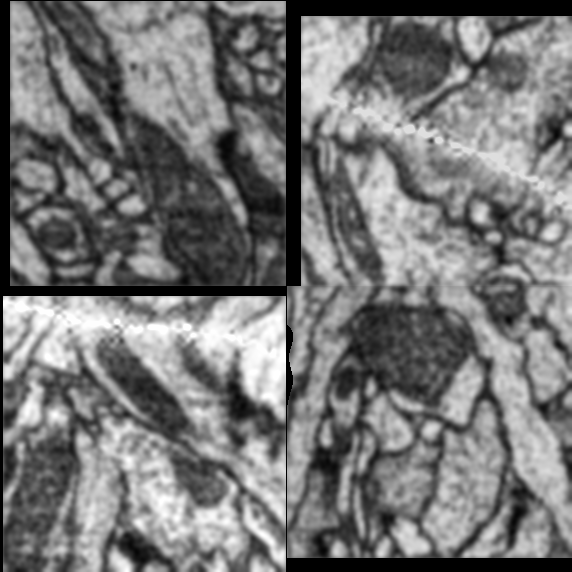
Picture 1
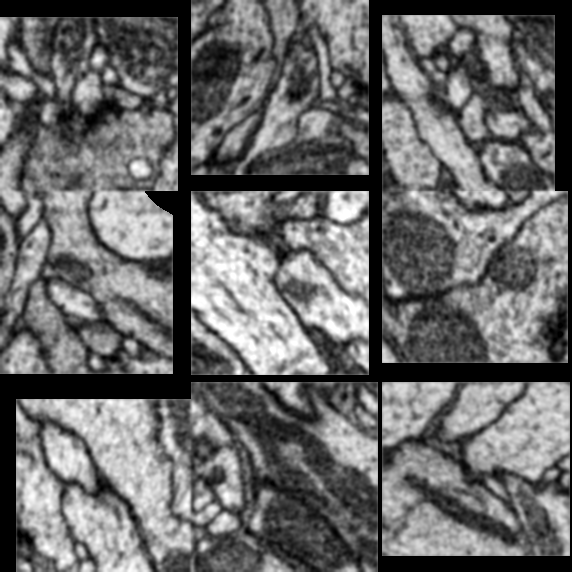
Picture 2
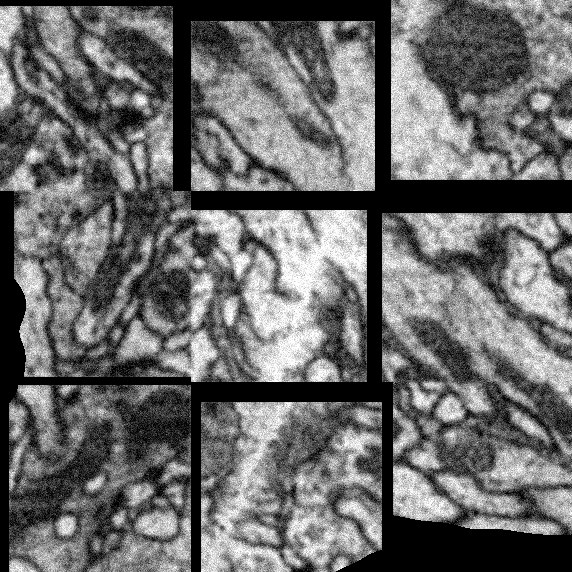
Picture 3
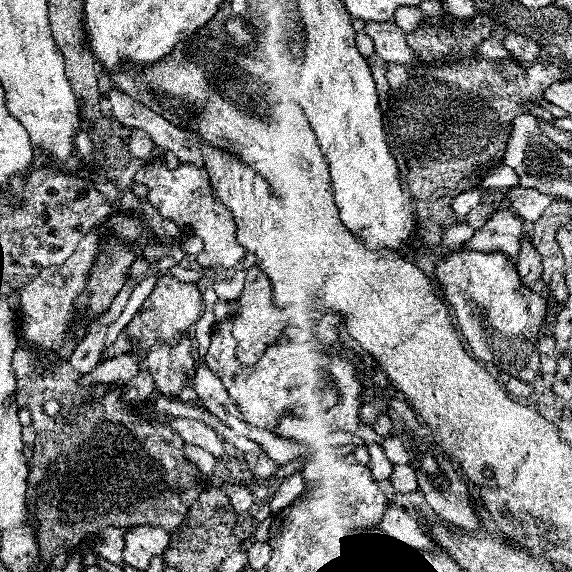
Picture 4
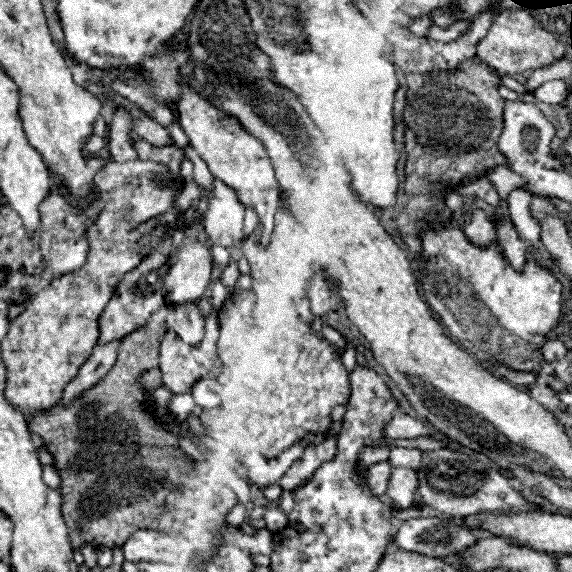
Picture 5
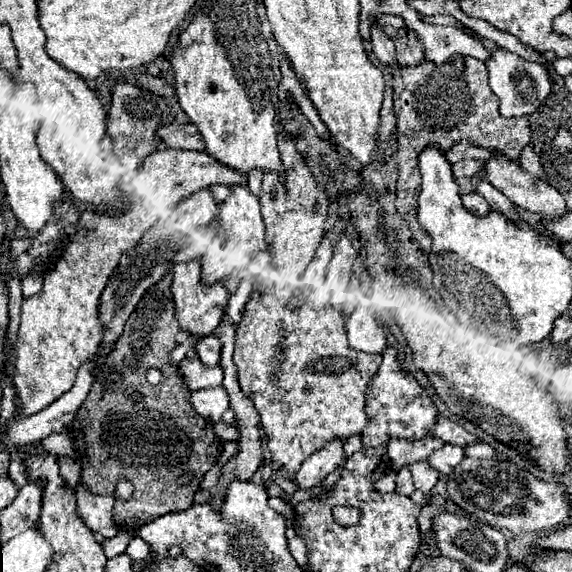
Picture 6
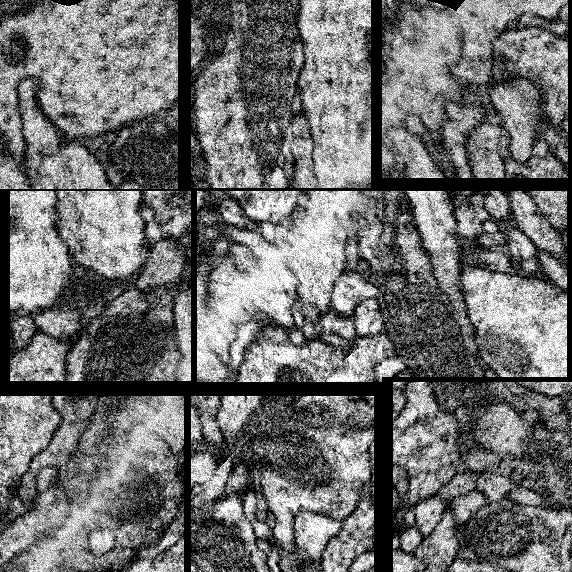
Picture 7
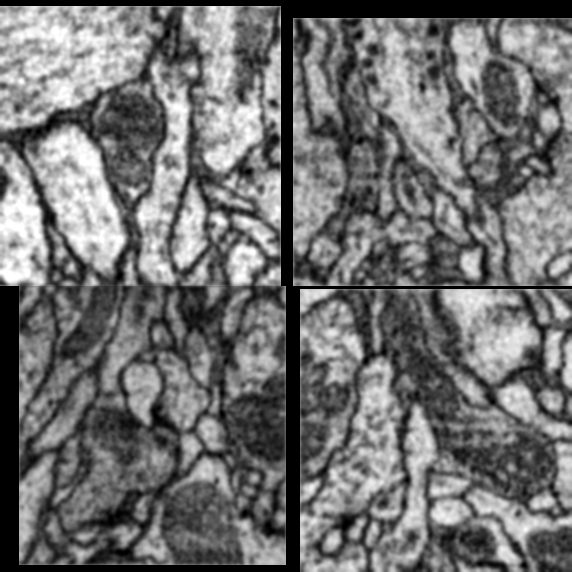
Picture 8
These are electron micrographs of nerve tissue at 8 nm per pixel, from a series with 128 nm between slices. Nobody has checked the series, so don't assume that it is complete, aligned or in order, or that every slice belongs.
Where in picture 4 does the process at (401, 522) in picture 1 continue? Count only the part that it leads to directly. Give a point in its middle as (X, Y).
(144, 542)

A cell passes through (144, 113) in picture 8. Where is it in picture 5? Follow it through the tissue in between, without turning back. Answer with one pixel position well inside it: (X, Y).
(121, 141)

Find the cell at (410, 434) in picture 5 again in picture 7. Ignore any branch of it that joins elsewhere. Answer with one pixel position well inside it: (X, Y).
(498, 488)

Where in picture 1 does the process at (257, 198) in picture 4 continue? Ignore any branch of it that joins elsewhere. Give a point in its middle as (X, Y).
(559, 294)

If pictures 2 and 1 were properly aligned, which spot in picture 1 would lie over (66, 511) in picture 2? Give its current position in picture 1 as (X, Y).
(238, 540)

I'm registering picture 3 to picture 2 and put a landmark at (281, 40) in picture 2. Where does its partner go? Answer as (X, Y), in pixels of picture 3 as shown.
(82, 155)

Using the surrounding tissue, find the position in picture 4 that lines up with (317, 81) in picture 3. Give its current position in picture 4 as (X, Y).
(297, 84)

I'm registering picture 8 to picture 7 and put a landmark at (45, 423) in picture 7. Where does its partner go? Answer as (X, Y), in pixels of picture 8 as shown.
(53, 359)

